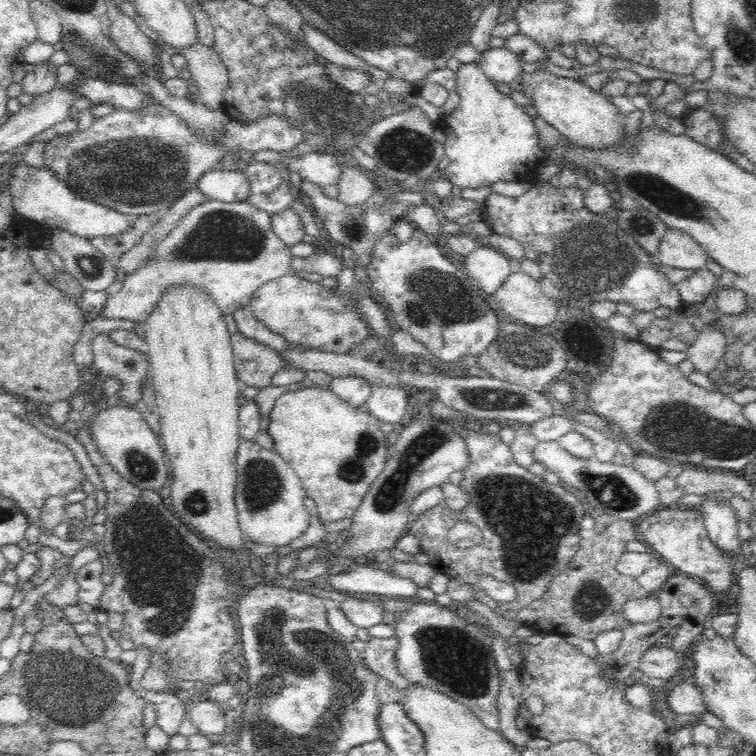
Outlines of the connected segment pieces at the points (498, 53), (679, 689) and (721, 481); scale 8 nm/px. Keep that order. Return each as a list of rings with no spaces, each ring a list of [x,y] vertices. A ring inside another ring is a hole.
[[[488,47],[476,60],[478,67],[490,81],[513,86],[524,74],[519,58],[506,47]]]
[[[688,678],[675,685],[668,694],[667,703],[670,710],[681,716],[702,716],[708,705],[700,689]]]
[[[684,470],[675,479],[676,485],[686,494],[695,494],[698,496],[710,495],[719,491],[729,490],[740,496],[745,501],[752,501],[753,481],[748,478],[736,478],[732,474],[716,472],[709,470]]]

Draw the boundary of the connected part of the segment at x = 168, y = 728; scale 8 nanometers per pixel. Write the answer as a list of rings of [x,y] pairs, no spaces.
[[[142,685],[134,688],[140,699],[146,704],[151,703],[156,712],[155,724],[166,734],[172,736],[178,733],[178,729],[184,720],[188,720],[189,703],[180,701],[173,692],[154,692],[142,688]]]

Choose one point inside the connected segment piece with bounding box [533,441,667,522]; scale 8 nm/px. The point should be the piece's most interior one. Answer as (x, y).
(619, 491)

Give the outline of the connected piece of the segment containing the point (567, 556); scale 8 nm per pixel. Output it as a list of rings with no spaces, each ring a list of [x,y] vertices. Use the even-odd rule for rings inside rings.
[[[447,422],[468,447],[470,460],[461,472],[463,478],[459,486],[470,494],[469,505],[449,516],[441,508],[428,509],[411,518],[406,533],[416,536],[420,540],[420,552],[436,563],[437,571],[447,572],[452,579],[468,584],[478,574],[486,573],[496,580],[512,584],[516,589],[516,598],[512,602],[491,604],[498,615],[522,610],[542,597],[554,577],[568,569],[576,556],[582,544],[578,534],[584,516],[582,502],[560,485],[548,484],[522,468],[498,435],[483,434],[474,425]],[[460,520],[471,522],[480,529],[483,539],[479,546],[460,549],[450,544],[447,532]]]

